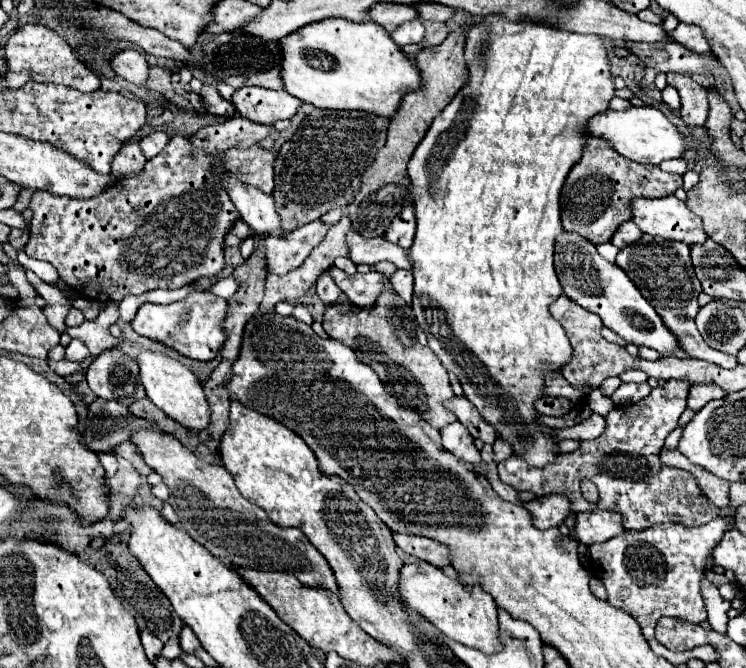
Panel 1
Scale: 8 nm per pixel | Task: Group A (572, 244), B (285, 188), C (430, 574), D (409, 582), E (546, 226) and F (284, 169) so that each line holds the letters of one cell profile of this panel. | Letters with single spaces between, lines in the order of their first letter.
A
B F
C D
E

